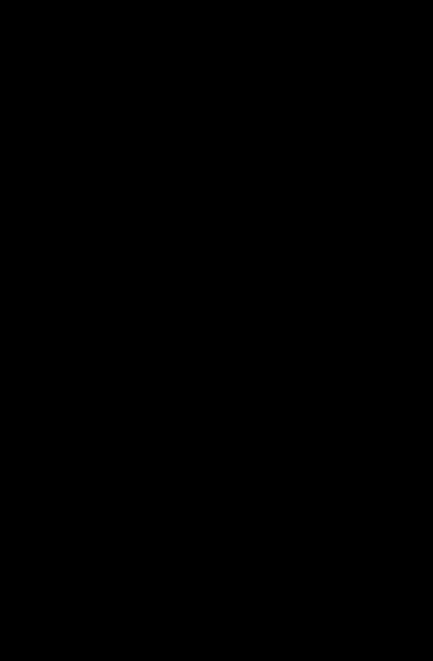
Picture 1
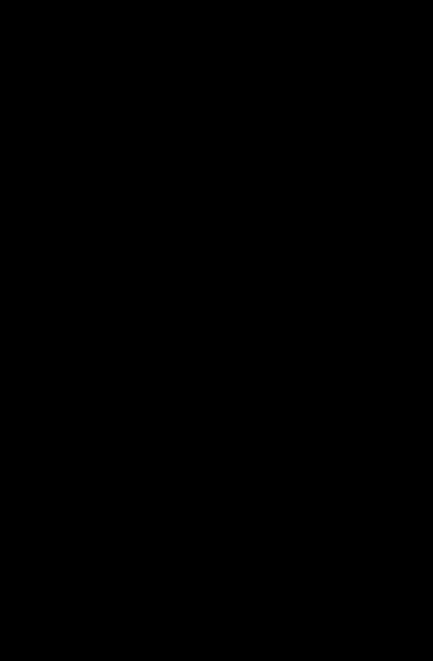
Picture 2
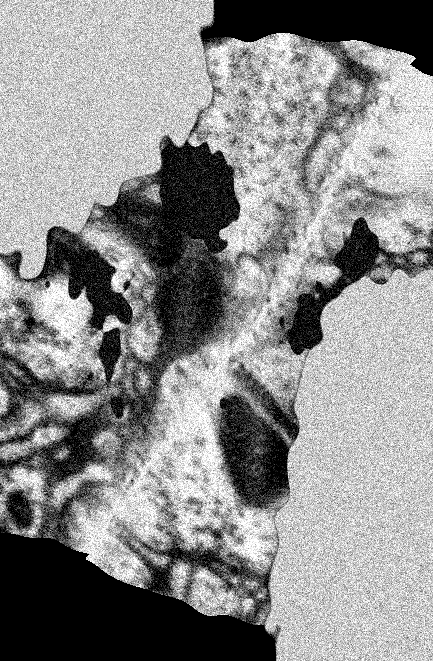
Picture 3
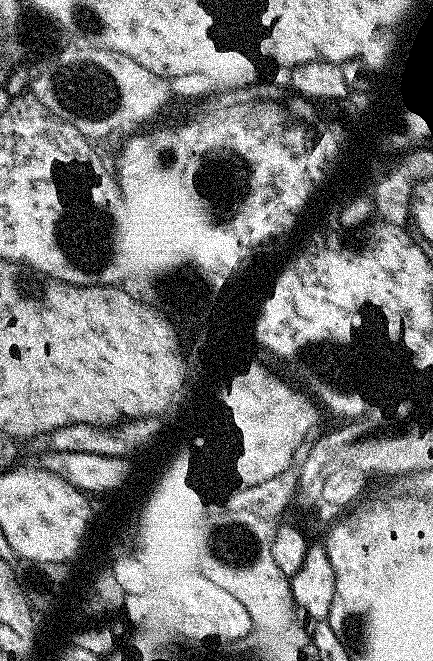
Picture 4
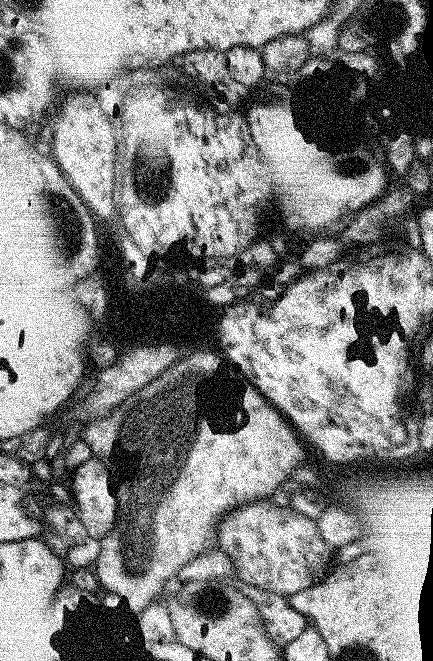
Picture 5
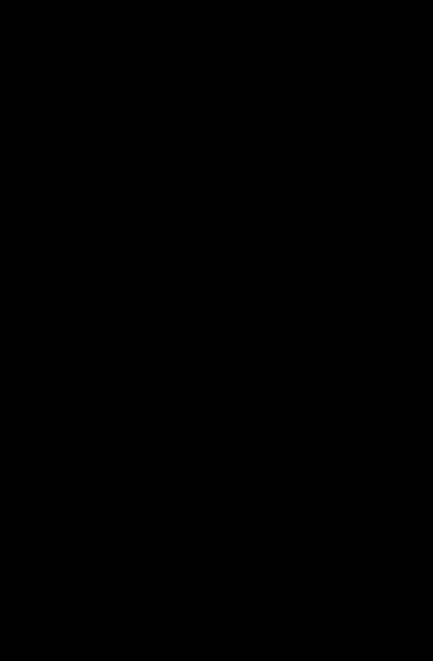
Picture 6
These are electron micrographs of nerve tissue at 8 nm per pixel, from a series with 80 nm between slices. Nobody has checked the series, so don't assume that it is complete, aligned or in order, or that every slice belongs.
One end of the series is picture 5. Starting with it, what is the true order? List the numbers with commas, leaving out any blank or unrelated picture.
5, 4, 3

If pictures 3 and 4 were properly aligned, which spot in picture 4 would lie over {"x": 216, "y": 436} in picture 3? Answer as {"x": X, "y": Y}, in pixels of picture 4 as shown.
{"x": 320, "y": 328}

